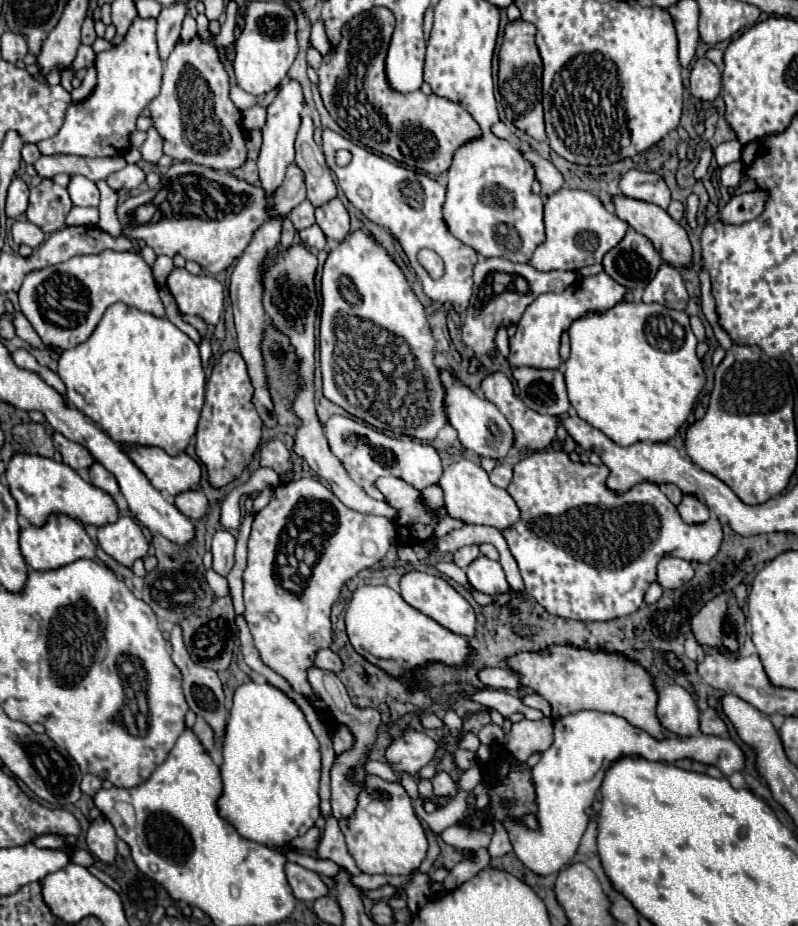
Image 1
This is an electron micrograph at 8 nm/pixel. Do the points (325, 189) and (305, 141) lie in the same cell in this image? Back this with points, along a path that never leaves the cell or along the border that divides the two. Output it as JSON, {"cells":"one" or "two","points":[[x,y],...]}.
{"cells":"one","points":[[317,167]]}

